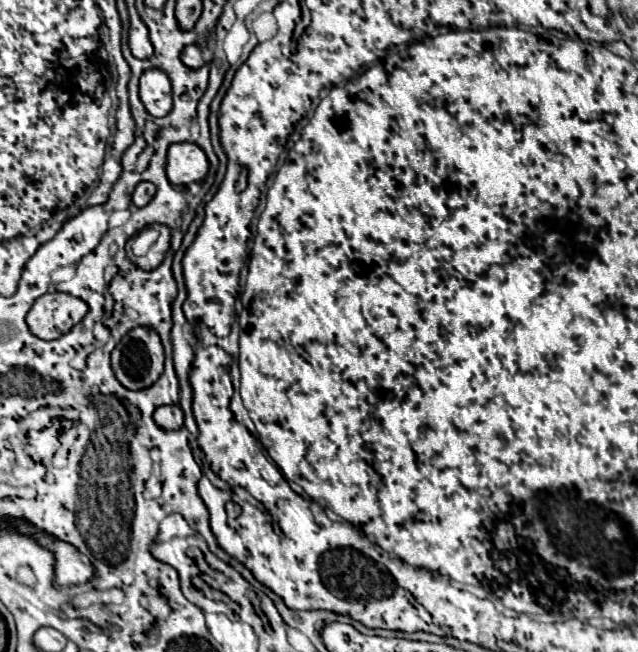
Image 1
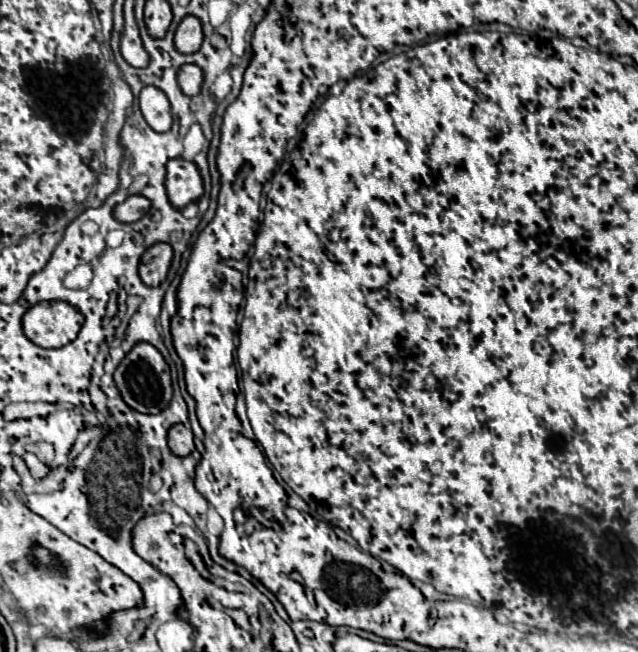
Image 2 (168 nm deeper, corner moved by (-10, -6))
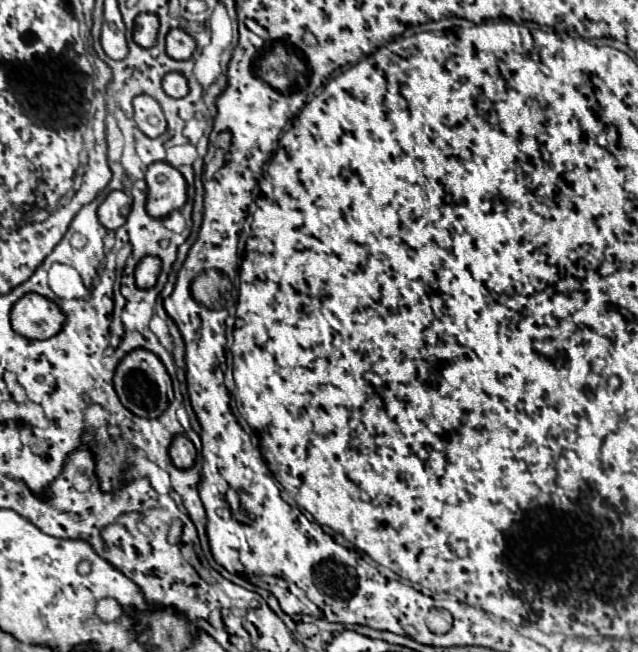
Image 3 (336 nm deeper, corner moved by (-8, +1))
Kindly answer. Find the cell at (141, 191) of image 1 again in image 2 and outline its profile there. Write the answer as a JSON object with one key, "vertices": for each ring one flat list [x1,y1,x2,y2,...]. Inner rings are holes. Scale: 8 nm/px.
{"vertices":[[129,196,125,202,121,202,113,208,113,216,117,222,131,224,131,222,137,222,149,210,149,206,151,204,143,196]]}

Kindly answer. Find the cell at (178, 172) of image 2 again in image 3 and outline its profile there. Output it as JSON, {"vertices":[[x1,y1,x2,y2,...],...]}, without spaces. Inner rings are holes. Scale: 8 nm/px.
{"vertices":[[167,161,153,163,145,173,145,181,149,185,149,199,147,199,149,215,165,217,173,209,181,209,185,205,187,181]]}

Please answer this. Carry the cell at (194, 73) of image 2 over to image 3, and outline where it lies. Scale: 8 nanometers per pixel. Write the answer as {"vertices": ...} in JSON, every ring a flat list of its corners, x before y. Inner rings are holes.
{"vertices":[[171,71,169,75,165,75,163,79,163,89,167,95,171,97,185,97,189,93,189,83,185,79,185,75,177,73,177,71]]}

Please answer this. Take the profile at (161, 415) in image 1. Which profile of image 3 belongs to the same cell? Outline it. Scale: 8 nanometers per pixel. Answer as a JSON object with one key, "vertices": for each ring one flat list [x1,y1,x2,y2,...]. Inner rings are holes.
{"vertices":[[179,433,179,435,173,437,173,443,169,447,169,455,171,455,175,467,187,469,195,461,195,447,193,447,191,439,185,433]]}

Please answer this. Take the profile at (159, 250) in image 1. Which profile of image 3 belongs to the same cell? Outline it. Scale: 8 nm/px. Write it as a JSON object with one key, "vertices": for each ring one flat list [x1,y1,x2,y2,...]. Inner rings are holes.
{"vertices":[[145,255,145,259,139,261,137,269,135,269,135,283,141,289,153,287,157,281,157,275,161,271,161,261,155,255]]}

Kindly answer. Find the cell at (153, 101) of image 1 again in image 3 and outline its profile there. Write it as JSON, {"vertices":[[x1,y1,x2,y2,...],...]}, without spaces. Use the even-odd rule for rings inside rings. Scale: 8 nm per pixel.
{"vertices":[[137,95,133,99,135,107,135,125,147,135,147,137,159,137,167,131,167,121,161,111,161,105,151,95]]}

